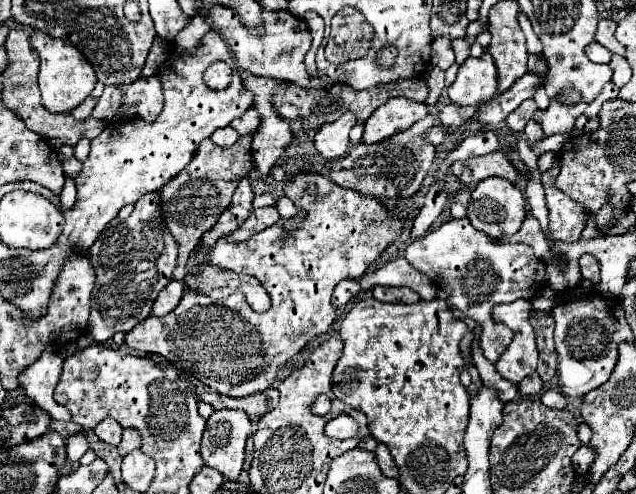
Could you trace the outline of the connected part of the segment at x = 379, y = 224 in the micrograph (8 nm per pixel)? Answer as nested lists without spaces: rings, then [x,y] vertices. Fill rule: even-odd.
[[[298,174],[296,178],[288,180],[284,192],[294,202],[294,206],[298,210],[304,210],[308,216],[294,216],[290,220],[282,218],[278,224],[262,230],[260,234],[254,234],[246,242],[228,242],[222,238],[222,242],[218,242],[208,252],[210,264],[258,278],[272,300],[268,312],[254,312],[242,292],[234,292],[224,300],[212,300],[208,296],[186,290],[174,314],[168,314],[164,318],[146,318],[146,322],[140,322],[138,326],[134,326],[134,330],[126,334],[126,346],[142,354],[164,356],[170,364],[192,374],[214,392],[242,398],[270,388],[276,380],[278,368],[286,360],[298,354],[314,336],[328,332],[336,318],[336,310],[330,304],[336,284],[346,278],[362,278],[368,266],[376,262],[380,254],[388,248],[388,244],[402,232],[402,218],[394,216],[394,210],[388,210],[380,202],[374,202],[374,198],[362,198],[362,194],[354,194],[354,190],[342,190],[320,174]],[[308,184],[316,186],[314,194],[304,192],[304,186]]]

